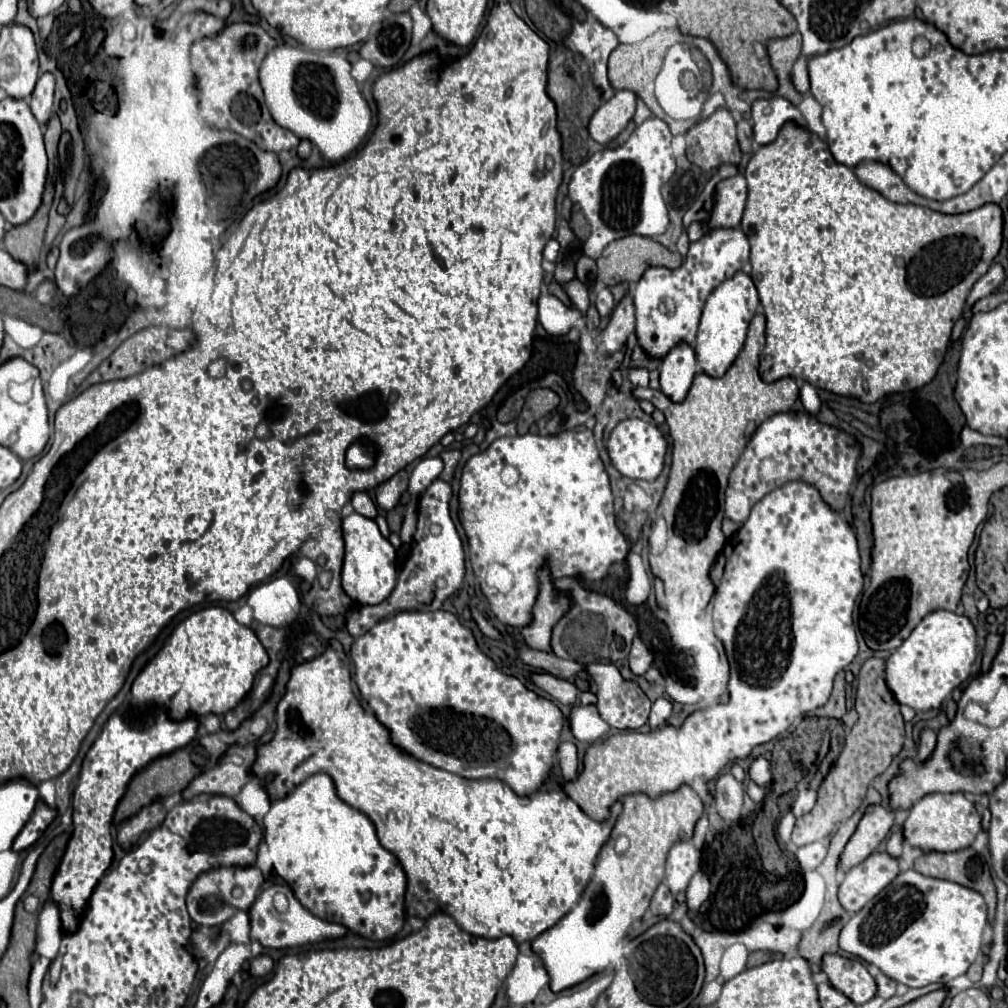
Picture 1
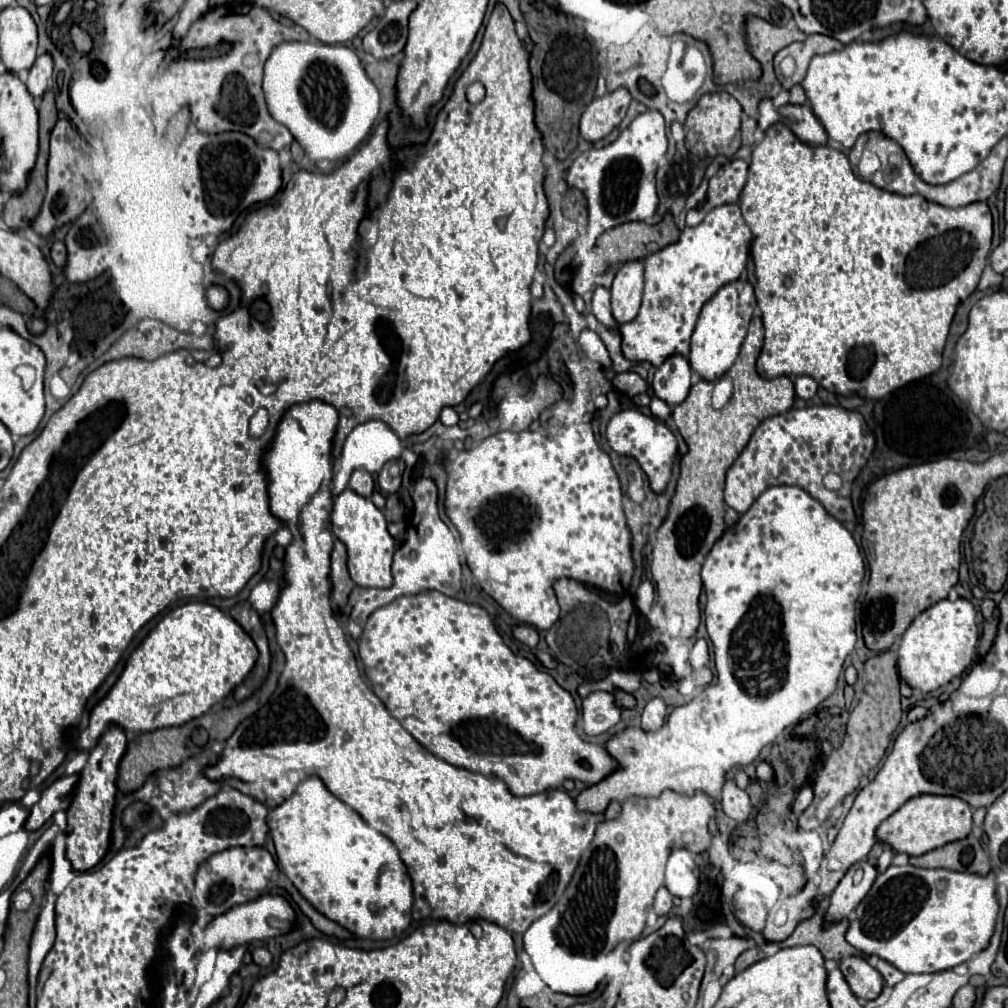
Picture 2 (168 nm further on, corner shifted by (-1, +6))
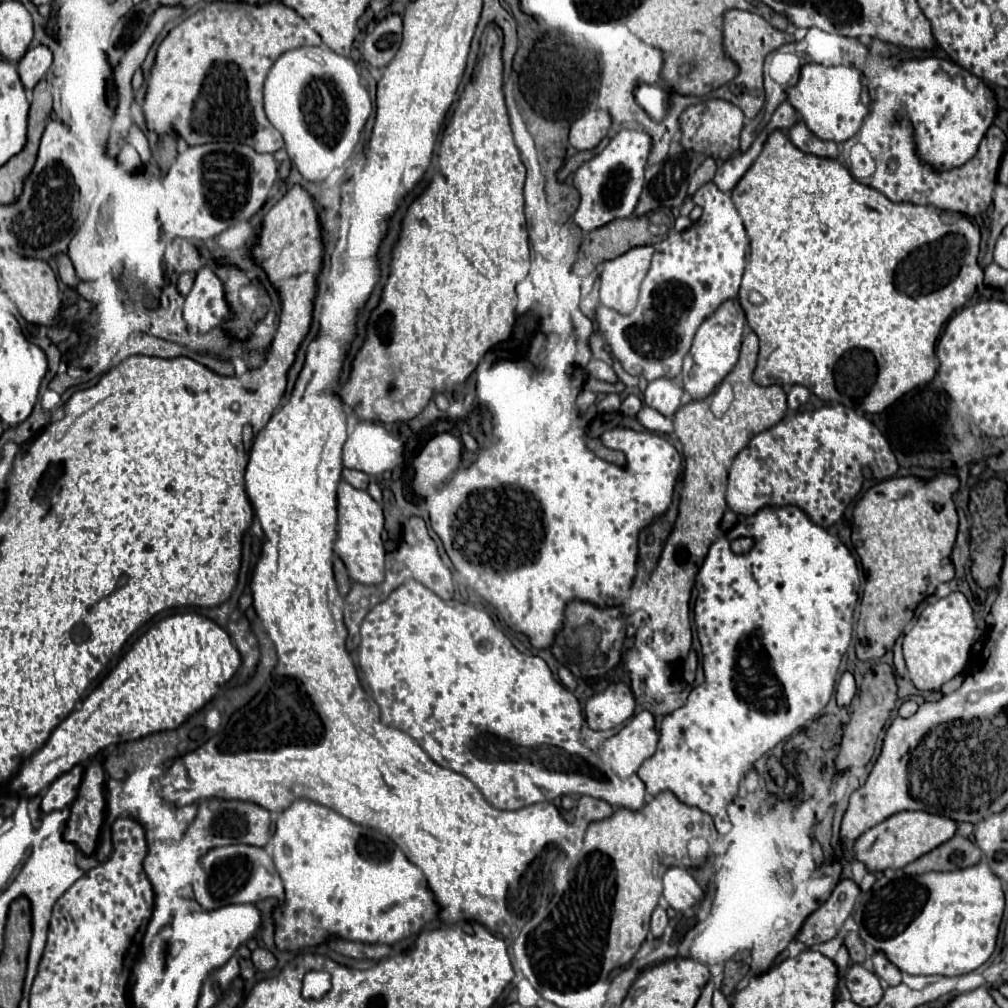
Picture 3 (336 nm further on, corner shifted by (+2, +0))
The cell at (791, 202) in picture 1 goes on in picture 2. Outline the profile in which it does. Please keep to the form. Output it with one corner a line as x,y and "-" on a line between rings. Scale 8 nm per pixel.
774,123
766,131
764,139
754,147
752,159
750,159
750,171
748,171
746,185
740,193
738,205
740,205
742,215
754,235
750,259
748,259
748,283
754,287
766,331
764,347
762,347
762,353
756,363
758,373
768,381
774,377
779,378
780,375
788,375
788,377
808,375
818,385
822,385
824,389
828,389
836,395
856,393
858,397
864,397
864,399
882,399
882,397
886,397
888,389
896,391
896,389
920,379
920,373
924,373
924,369
932,369
932,365
928,365
928,357
924,357
924,361
920,361
920,353
916,353
916,357
912,357
912,361
908,361
908,357
904,357
904,349
908,349
908,345
904,345
904,325
908,325
908,321
904,321
904,317
908,317
908,313
916,313
916,317
920,317
920,309
908,309
908,277
904,277
904,261
908,261
908,257
912,257
912,253
916,253
916,249
920,249
920,245
924,245
924,241
936,241
936,237
940,237
940,233
952,233
952,229
960,229
960,233
968,233
968,237
972,237
972,241
976,241
976,261
980,261
980,265
986,265
986,255
990,251
990,243
992,243
992,215
990,215
990,209
986,203
978,201
978,203
970,203
970,205
952,209
952,207
942,207
932,201
926,201
922,195
904,197
904,195
884,191
868,181
860,181
852,173
846,153
832,149
828,145
806,145
784,123

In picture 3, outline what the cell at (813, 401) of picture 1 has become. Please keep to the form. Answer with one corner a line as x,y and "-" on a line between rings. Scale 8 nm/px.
793,385
787,393
787,403
791,410
799,409
807,402
807,399
809,399
809,389
803,385

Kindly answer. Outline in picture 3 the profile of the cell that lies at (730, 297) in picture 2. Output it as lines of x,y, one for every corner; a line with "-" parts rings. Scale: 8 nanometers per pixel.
729,299
721,303
721,307
717,307
717,311
701,323
689,353
681,361
681,375
678,379
685,387
684,404
692,399
705,399
707,395
711,395
715,387
725,379
725,375
735,367
739,359
739,347
741,347
745,323
747,323
747,317
737,299

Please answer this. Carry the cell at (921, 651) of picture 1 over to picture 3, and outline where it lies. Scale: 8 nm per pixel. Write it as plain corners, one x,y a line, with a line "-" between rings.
957,591
945,599
929,603
903,637
903,655
915,687
919,691
939,691
943,683
957,677
969,661
969,653
975,643
975,631
977,625
973,619
973,609
963,593

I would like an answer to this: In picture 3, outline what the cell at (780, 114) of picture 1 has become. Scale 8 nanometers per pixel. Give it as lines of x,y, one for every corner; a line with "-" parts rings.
797,121
791,129
789,129
789,139
793,141
793,145
805,153
817,155
817,157
827,157
827,159
835,159
839,155
837,145
833,141
823,141
817,139
803,121

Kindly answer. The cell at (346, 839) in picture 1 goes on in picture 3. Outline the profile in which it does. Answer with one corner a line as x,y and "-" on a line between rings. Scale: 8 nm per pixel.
297,799
279,815
273,833
273,861
285,885
285,903
275,911
275,945
279,951
319,945
329,935
361,943
393,945
403,937
419,933
439,911
427,889
423,871
409,863
389,837
371,827
361,827
315,801

